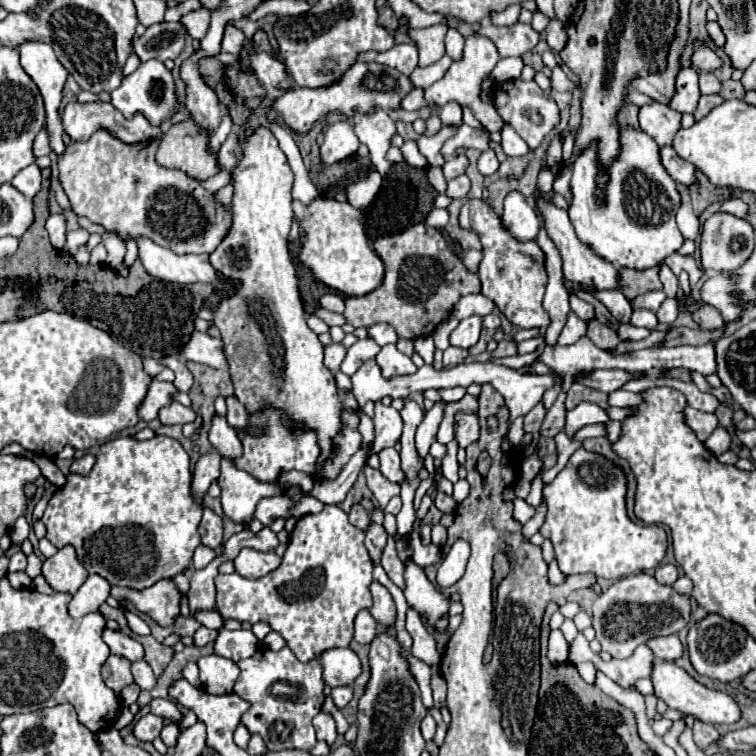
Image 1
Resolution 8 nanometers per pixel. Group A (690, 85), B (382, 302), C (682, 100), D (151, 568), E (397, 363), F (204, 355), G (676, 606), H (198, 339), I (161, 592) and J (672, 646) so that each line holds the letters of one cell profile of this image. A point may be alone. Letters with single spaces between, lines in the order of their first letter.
A C
B
D
E
F H
G
I
J

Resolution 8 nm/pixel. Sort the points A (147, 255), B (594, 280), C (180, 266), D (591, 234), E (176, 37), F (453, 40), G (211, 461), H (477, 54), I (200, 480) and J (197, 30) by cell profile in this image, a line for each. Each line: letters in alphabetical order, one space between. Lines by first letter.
A C
B
D
E
F
G I
H
J

